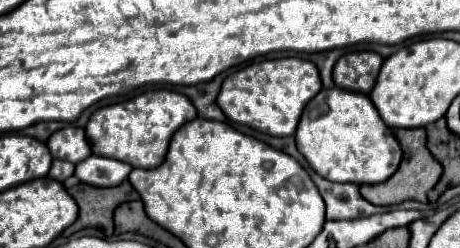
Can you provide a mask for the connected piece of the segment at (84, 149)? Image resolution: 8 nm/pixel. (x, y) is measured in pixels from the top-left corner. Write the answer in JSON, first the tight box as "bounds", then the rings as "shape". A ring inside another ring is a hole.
{"bounds":[46,126,90,162],"shape":[[[66,126],[58,132],[54,132],[48,142],[46,142],[52,158],[56,160],[68,160],[68,162],[82,162],[84,158],[88,158],[90,152],[90,144],[86,140],[86,134],[82,128],[76,126]]]}

